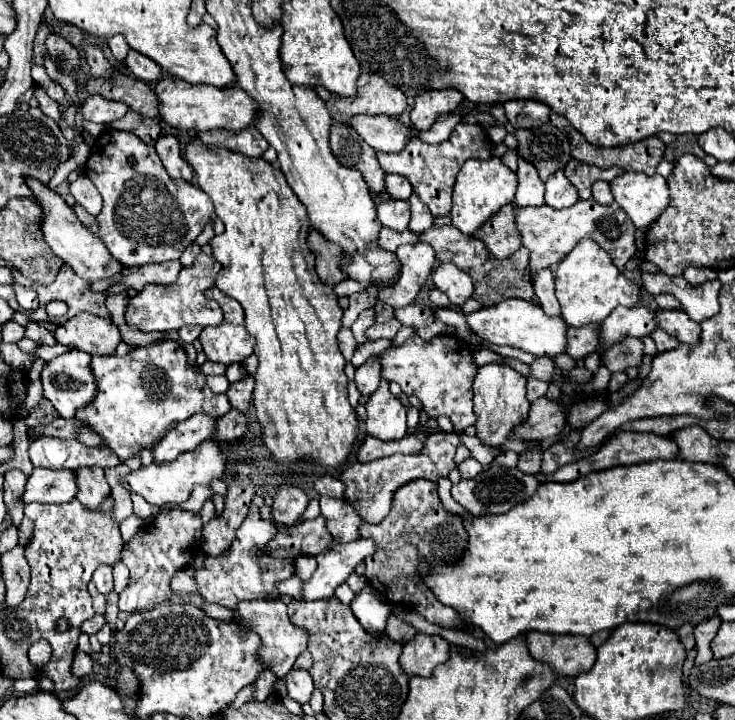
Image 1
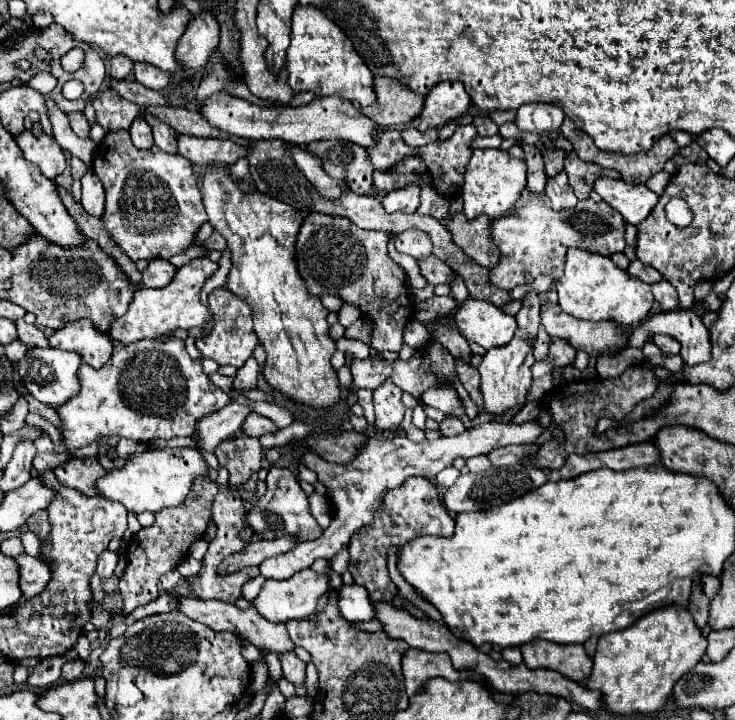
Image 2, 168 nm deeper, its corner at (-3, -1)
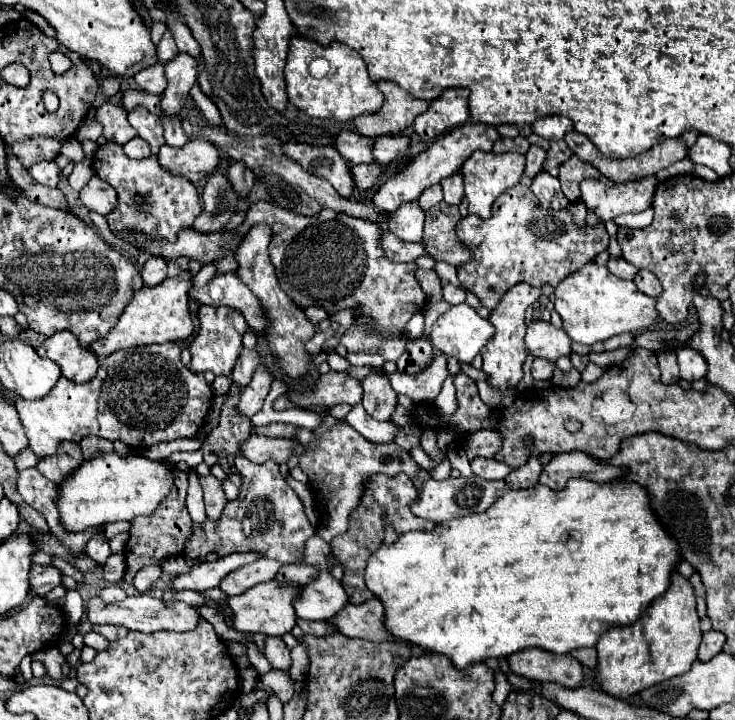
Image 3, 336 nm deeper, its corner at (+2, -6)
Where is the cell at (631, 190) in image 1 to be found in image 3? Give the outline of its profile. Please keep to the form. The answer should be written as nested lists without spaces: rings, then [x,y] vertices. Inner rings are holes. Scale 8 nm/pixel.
[[[656,177],[632,181],[626,185],[604,185],[600,181],[586,179],[580,185],[582,203],[596,213],[596,217],[610,221],[626,213],[642,213],[652,205],[656,191]]]

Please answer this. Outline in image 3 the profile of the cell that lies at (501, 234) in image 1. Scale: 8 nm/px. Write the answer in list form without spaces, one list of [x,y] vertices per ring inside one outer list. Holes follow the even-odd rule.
[[[446,201],[426,211],[424,223],[424,245],[428,247],[428,255],[436,261],[446,261],[454,267],[472,261],[472,251],[458,239],[456,225],[462,219],[456,205]]]

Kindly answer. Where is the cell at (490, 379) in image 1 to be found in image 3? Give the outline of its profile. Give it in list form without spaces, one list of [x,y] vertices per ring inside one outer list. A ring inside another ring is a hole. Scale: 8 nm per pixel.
[[[518,283],[514,285],[500,305],[490,313],[488,319],[492,319],[492,325],[496,327],[496,335],[492,337],[492,343],[488,343],[482,351],[482,371],[488,375],[488,383],[496,389],[516,389],[516,385],[522,381],[524,371],[522,365],[528,357],[528,347],[524,343],[524,333],[526,333],[526,309],[536,303],[540,297],[540,289],[528,285],[528,283]]]

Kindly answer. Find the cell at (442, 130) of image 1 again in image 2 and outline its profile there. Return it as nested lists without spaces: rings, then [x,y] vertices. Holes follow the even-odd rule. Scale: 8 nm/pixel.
[[[405,128],[405,130],[401,132],[403,142],[409,144],[409,146],[413,146],[413,148],[425,146],[425,144],[437,140],[437,134],[439,134],[439,132],[437,132],[435,128],[429,128],[429,130],[425,130],[425,132],[419,132],[417,128]]]

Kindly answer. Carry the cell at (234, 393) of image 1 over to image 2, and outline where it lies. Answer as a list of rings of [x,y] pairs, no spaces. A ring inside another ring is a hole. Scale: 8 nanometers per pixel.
[[[249,358],[249,362],[245,362],[245,366],[237,370],[233,386],[237,390],[251,390],[257,386],[257,380],[259,380],[259,364],[255,358]]]

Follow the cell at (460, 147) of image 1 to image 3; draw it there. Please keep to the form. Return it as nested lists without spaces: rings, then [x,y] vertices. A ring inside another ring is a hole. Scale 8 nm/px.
[[[342,131],[336,137],[336,147],[340,151],[340,155],[352,163],[352,165],[370,165],[376,163],[372,149],[374,149],[374,141],[376,139],[368,139],[356,131]]]

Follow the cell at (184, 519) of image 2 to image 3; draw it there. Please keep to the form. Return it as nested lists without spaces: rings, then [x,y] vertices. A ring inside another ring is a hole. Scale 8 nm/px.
[[[174,471],[174,475],[176,475],[176,483],[174,483],[172,495],[168,495],[168,499],[164,499],[164,503],[160,503],[160,507],[156,507],[156,511],[152,515],[132,519],[130,539],[126,543],[126,575],[124,575],[126,583],[132,583],[134,575],[146,565],[158,565],[166,557],[182,555],[188,539],[194,533],[192,519],[190,519],[190,513],[186,509],[188,475],[184,471]]]

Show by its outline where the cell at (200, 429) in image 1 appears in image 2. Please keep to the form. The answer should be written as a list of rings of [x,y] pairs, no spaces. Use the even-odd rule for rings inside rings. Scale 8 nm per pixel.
[[[229,402],[229,406],[225,406],[223,410],[203,418],[197,424],[195,432],[199,434],[199,448],[213,452],[221,440],[229,438],[241,428],[241,422],[245,422],[251,412],[253,406],[239,406],[239,402]]]

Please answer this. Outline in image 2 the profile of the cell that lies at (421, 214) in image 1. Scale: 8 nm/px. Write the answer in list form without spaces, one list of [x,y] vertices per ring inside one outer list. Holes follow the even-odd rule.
[[[425,184],[423,190],[421,190],[421,204],[417,208],[417,214],[443,220],[447,212],[449,212],[447,196],[437,194],[437,190],[433,190],[433,184]]]

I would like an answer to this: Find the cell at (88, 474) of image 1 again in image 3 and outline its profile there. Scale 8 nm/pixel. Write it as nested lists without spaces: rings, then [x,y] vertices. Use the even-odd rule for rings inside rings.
[[[64,443],[64,447],[60,447],[60,451],[56,455],[40,459],[40,463],[36,465],[36,468],[50,481],[62,483],[82,463],[84,463],[84,457],[82,457],[80,445],[76,445],[76,443]]]

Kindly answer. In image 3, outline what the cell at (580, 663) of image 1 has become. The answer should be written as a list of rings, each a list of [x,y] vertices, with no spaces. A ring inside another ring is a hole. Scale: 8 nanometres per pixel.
[[[524,649],[508,657],[510,669],[532,681],[554,681],[564,687],[578,687],[582,681],[582,665],[572,655],[556,655],[544,649]]]

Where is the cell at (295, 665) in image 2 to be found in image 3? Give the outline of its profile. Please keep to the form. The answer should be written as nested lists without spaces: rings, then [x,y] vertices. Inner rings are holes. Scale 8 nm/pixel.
[[[266,637],[266,649],[264,649],[264,655],[266,659],[272,663],[274,669],[278,671],[290,671],[290,649],[282,643],[280,637]]]

